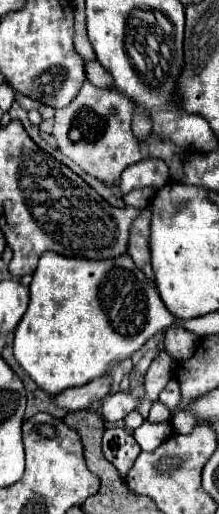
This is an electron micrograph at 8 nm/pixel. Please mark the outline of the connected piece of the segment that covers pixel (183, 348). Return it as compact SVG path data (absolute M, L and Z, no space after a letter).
M168 328L166 330L166 342L164 342L164 350L178 362L188 360L188 356L194 354L198 346L198 336L184 330L184 328Z

